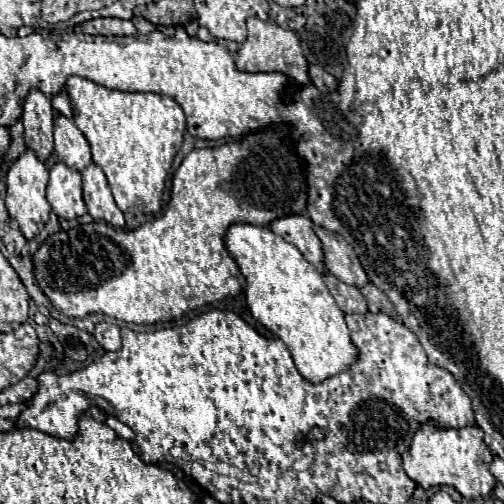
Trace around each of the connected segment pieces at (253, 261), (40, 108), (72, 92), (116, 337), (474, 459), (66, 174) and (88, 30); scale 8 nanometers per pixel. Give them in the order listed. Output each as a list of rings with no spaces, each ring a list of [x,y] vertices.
[[[232,224],[226,232],[226,248],[232,254],[232,258],[238,262],[246,278],[246,302],[252,316],[288,346],[298,372],[308,382],[320,384],[328,376],[336,376],[348,370],[356,362],[358,350],[352,344],[350,330],[344,322],[344,312],[336,306],[332,294],[324,284],[322,274],[310,262],[306,262],[306,258],[300,254],[296,246],[276,236],[270,228],[260,228],[252,224]]]
[[[32,90],[24,100],[22,124],[24,124],[26,148],[32,150],[38,156],[38,160],[46,162],[54,150],[52,142],[54,112],[50,98],[46,98],[40,90]]]
[[[70,76],[66,84],[66,92],[72,102],[74,110],[74,122],[86,136],[86,140],[92,146],[92,158],[94,164],[102,168],[106,174],[114,200],[118,208],[124,214],[156,214],[162,210],[162,196],[166,188],[166,178],[172,168],[174,156],[178,154],[182,146],[182,136],[186,132],[186,118],[182,108],[170,98],[154,92],[120,92],[120,90],[110,90],[104,88],[92,80],[80,78],[80,76]]]
[[[98,322],[96,328],[94,328],[94,336],[96,336],[96,342],[104,350],[118,350],[122,346],[122,342],[120,342],[120,328],[116,324]]]
[[[424,424],[416,434],[414,440],[410,444],[410,448],[402,454],[402,464],[404,464],[404,472],[416,482],[416,486],[428,490],[432,486],[452,486],[456,488],[464,498],[476,500],[476,498],[486,498],[492,494],[494,486],[496,486],[496,478],[490,474],[488,466],[492,462],[492,452],[490,448],[484,444],[484,432],[476,426],[466,426],[462,430],[442,430],[434,424]]]
[[[58,162],[50,170],[50,182],[46,190],[46,198],[52,204],[52,210],[58,218],[72,220],[86,214],[86,204],[82,200],[82,176],[78,170],[68,168]]]
[[[92,18],[84,22],[80,28],[84,34],[89,35],[132,36],[136,34],[132,20],[120,20],[120,18]]]

